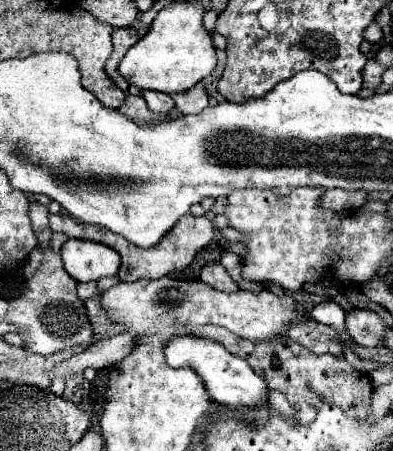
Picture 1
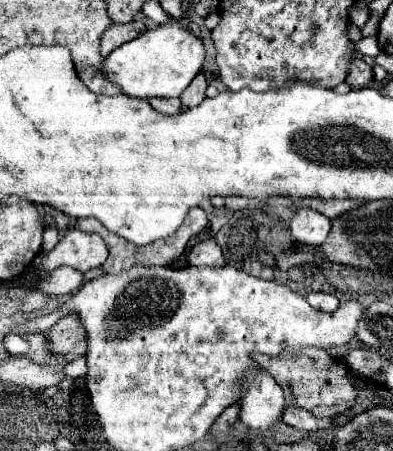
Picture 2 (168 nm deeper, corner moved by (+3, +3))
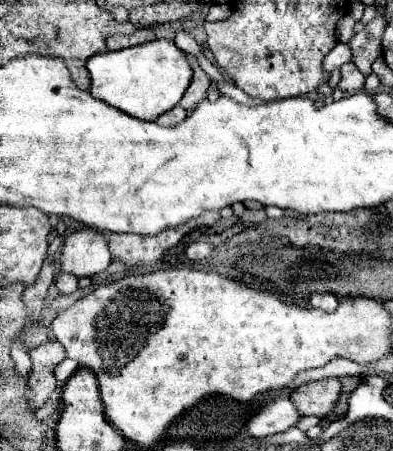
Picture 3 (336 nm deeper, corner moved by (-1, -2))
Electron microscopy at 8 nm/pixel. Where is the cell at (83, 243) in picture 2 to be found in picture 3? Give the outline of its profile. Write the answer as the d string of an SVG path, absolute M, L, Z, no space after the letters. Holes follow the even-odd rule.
M83 228L65 238L63 254L59 258L61 270L77 278L95 276L111 264L111 254L105 236L99 230Z

